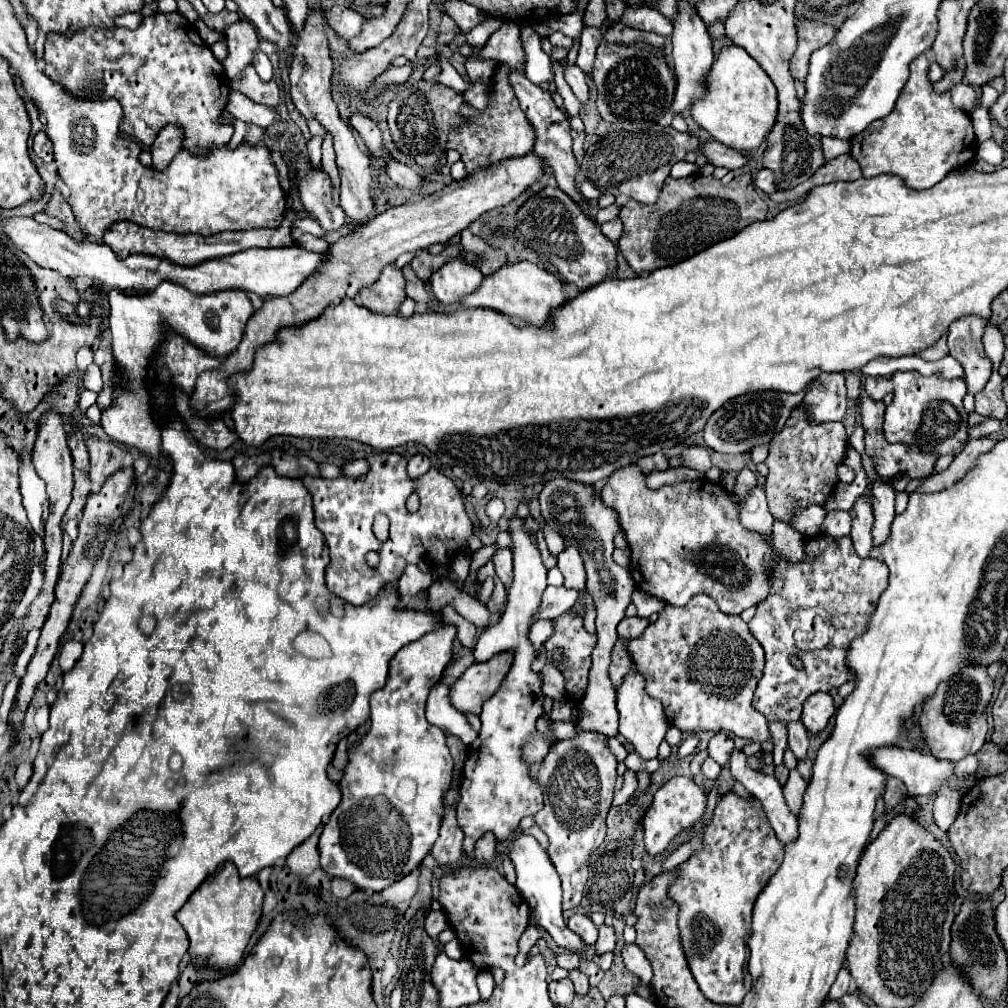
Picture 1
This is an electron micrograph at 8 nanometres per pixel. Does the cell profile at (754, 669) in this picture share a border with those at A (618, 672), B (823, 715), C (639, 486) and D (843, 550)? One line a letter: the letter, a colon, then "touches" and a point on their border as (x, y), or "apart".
A: touches (629, 655)
B: apart
C: touches (711, 597)
D: touches (762, 673)

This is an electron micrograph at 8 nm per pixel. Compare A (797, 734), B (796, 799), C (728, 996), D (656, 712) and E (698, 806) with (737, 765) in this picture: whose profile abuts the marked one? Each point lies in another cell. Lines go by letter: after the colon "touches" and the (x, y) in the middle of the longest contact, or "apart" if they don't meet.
A: apart
B: touches (786, 803)
C: touches (768, 820)
D: apart
E: apart

